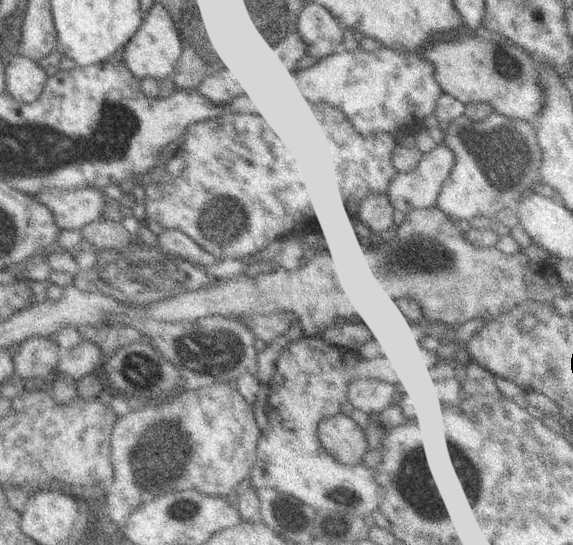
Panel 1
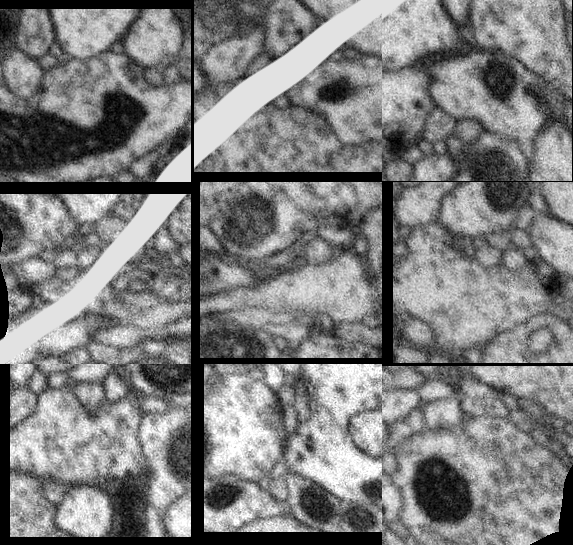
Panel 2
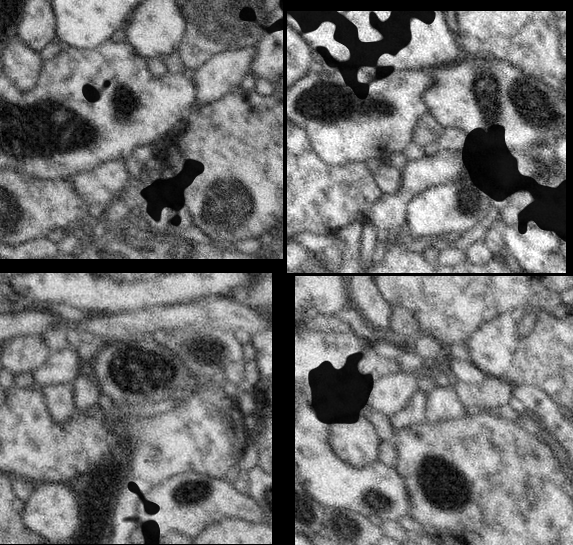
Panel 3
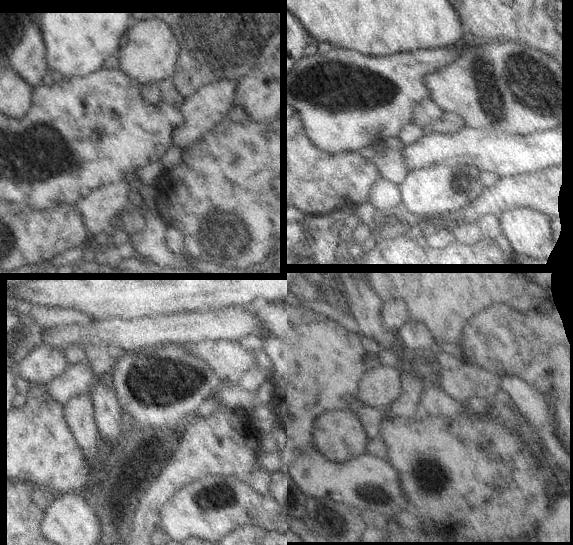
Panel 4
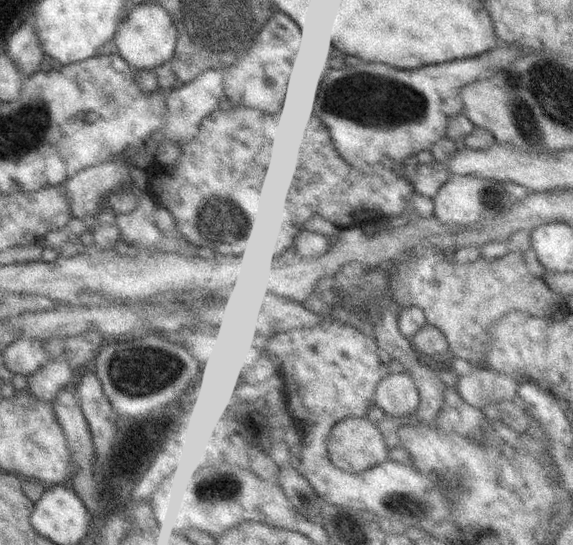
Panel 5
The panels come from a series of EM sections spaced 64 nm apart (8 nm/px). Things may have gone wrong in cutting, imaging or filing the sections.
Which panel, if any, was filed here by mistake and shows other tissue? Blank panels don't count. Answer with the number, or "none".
none

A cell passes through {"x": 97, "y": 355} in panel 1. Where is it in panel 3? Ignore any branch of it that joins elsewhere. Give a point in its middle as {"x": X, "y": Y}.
{"x": 64, "y": 366}

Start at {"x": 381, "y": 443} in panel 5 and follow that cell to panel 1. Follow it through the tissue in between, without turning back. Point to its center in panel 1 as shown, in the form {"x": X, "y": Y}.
{"x": 341, "y": 438}

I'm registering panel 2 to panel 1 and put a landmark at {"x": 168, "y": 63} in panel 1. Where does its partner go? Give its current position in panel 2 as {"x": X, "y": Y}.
{"x": 174, "y": 51}

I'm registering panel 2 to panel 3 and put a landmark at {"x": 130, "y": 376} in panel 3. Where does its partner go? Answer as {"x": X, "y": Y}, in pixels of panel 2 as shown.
{"x": 159, "y": 376}

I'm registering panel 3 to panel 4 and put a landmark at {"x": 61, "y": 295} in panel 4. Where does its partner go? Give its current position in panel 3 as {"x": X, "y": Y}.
{"x": 40, "y": 286}

